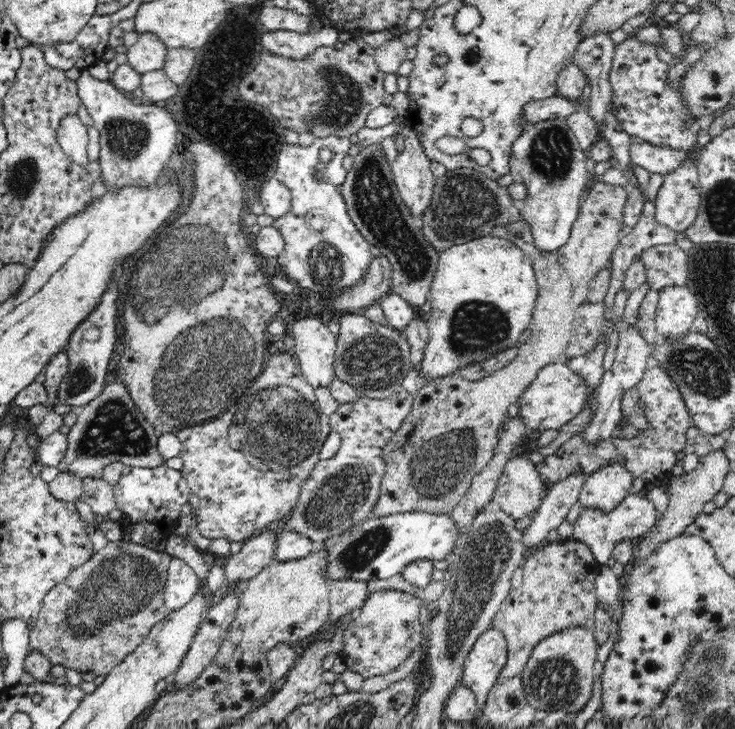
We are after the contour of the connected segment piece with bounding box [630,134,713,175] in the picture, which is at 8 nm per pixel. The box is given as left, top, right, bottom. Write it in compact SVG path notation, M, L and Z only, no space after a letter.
M700 134L696 144L690 150L676 150L654 146L647 142L637 143L632 141L630 158L634 165L641 166L650 172L667 175L669 172L676 170L692 151L695 151L698 147L706 146L712 140L713 138L709 134Z

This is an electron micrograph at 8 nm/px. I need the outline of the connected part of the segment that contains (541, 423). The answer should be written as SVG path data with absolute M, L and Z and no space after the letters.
M562 360L546 366L536 374L535 382L526 388L519 399L518 414L522 417L527 431L559 430L580 414L588 400L589 388L586 382Z

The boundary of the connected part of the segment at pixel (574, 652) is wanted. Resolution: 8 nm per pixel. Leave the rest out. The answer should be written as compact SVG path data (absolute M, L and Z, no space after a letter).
M570 626L540 640L531 650L530 658L520 674L524 696L536 710L577 712L586 706L592 696L594 662L598 645L594 630L583 626Z

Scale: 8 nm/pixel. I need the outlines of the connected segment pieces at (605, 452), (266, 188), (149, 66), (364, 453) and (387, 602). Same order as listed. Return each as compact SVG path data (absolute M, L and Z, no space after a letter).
M660 367L646 370L636 384L634 407L640 409L650 423L646 430L640 430L639 435L632 439L610 436L600 442L586 442L580 434L568 438L556 454L551 454L542 464L536 465L543 486L548 488L580 470L590 475L608 464L624 464L634 478L643 478L647 482L664 480L677 462L678 452L689 449L690 440L686 437L686 430L693 426L692 415L688 412L680 390L666 372Z
M275 177L261 183L257 198L265 212L274 218L282 218L292 208L290 189Z
M142 33L126 52L128 65L141 75L162 69L169 48L156 34Z
M408 392L394 394L392 397L378 400L368 397L359 398L356 403L342 403L328 416L330 426L341 436L340 448L329 460L319 460L312 475L304 480L296 506L281 525L287 530L296 531L312 541L329 542L350 530L354 524L363 521L374 508L380 496L381 482L386 474L386 464L382 457L384 445L399 430L405 416L412 410L414 396Z
M384 589L370 593L343 632L343 653L340 657L347 669L365 679L396 670L422 640L423 624L418 619L422 607L420 597L408 592Z

